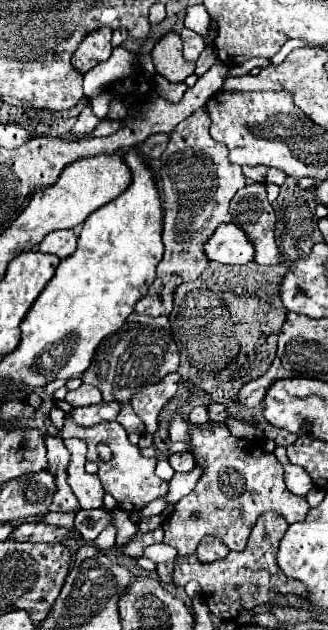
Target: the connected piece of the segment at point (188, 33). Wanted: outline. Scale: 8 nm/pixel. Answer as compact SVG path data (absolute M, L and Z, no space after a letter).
M183 28L181 40L183 40L183 56L185 56L187 60L195 62L195 60L199 58L199 54L203 52L203 48L205 48L203 38L201 38L199 34L195 34L193 30L189 30L189 28Z

